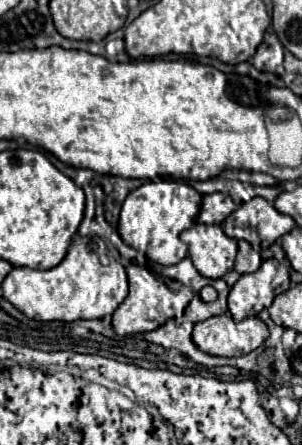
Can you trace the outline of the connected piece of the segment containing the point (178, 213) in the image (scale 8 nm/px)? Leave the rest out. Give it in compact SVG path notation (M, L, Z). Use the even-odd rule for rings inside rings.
M175 179L147 181L127 195L121 207L119 235L127 245L131 245L135 251L143 253L151 261L161 265L177 265L181 259L187 257L189 249L181 241L181 233L195 225L199 209L201 193L197 193L191 185Z

